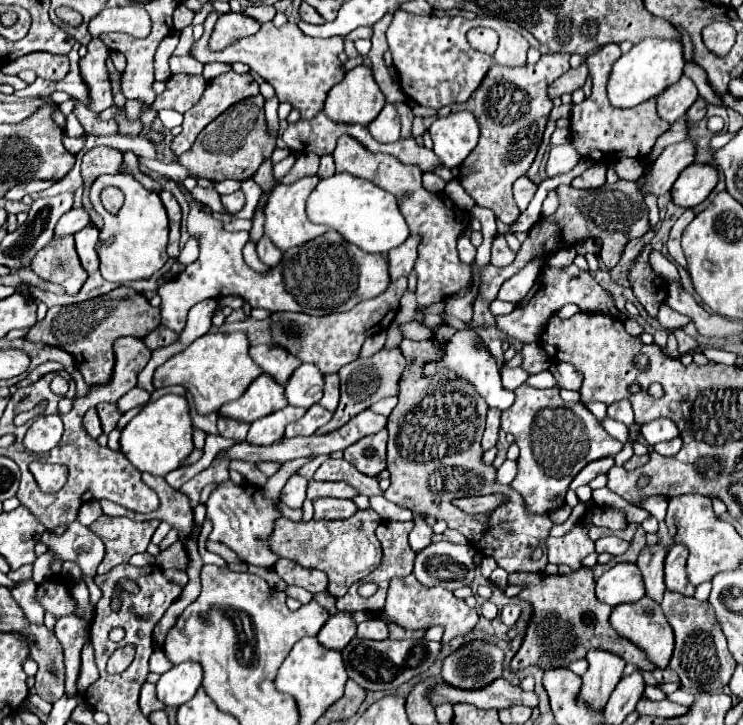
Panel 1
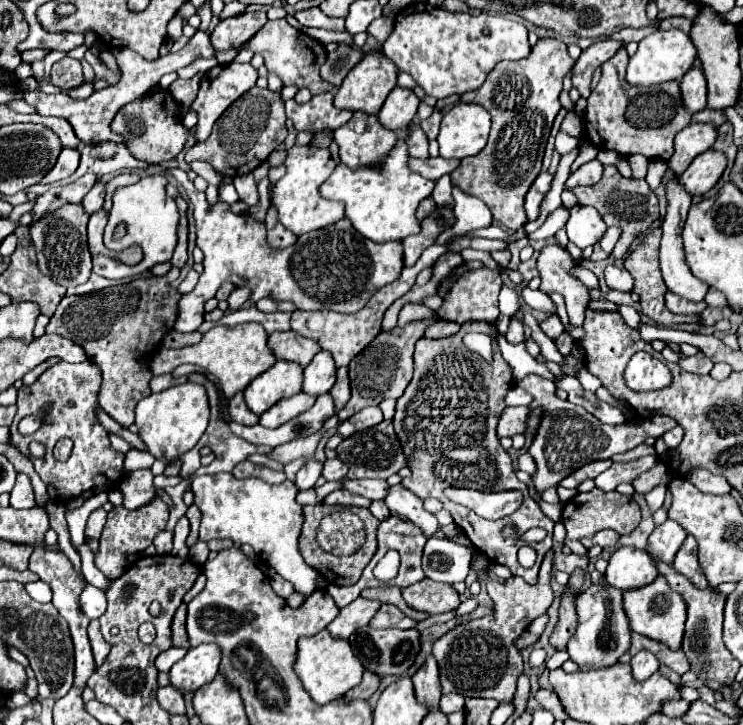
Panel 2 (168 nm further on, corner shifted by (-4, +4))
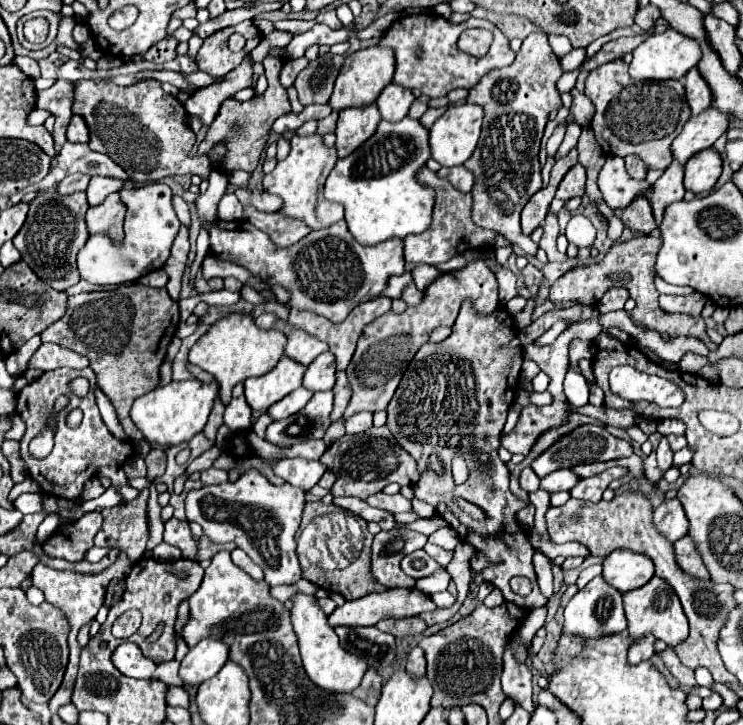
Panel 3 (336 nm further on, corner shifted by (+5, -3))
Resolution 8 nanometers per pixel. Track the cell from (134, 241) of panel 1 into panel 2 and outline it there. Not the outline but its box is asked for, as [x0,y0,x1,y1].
[92,175,178,279]

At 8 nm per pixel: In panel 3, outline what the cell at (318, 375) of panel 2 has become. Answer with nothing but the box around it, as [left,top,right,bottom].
[303,352,337,392]

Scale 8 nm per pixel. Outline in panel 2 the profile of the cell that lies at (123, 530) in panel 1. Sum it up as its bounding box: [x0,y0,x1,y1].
[96,497,168,579]

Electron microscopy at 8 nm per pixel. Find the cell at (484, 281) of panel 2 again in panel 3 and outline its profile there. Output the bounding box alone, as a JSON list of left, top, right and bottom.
[345,262,499,418]

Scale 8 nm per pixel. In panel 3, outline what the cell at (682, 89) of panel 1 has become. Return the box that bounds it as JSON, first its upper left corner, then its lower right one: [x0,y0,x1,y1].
[685,68,713,114]

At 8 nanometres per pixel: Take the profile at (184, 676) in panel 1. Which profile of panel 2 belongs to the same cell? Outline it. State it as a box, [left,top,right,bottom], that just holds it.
[168,645,220,693]

